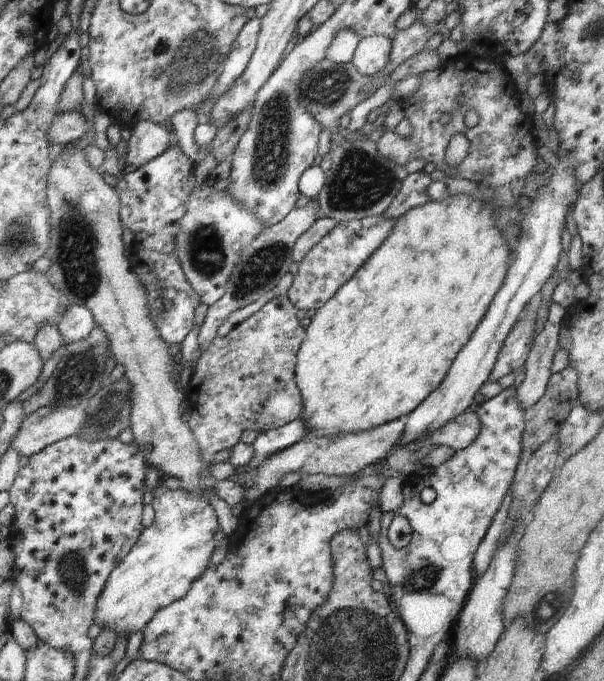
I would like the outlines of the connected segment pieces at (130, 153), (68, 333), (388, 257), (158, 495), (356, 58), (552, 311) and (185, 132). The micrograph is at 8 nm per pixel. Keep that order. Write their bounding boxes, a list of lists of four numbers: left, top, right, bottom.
[[123,122,170,168],[57,304,95,344],[295,194,513,438],[95,485,220,635],[351,35,392,77],[516,301,566,412],[171,109,210,165]]

